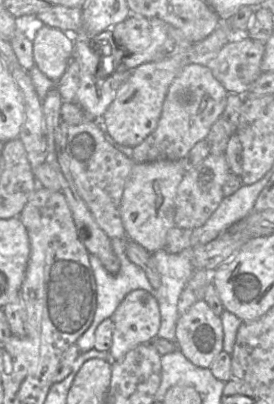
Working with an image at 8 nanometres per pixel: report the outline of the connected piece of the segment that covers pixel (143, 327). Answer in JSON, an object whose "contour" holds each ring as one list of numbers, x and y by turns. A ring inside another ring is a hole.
{"contour":[[137,289,129,292,111,317,114,323,109,350,115,360,158,335,161,314,158,301,149,292]]}

